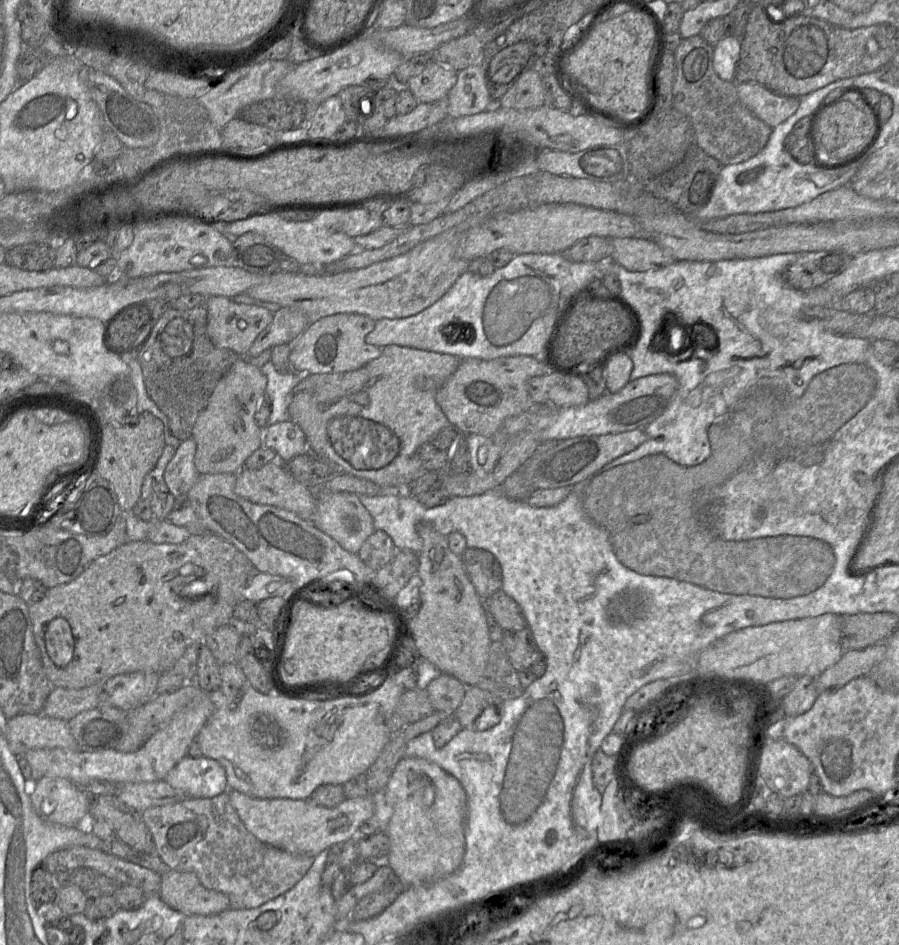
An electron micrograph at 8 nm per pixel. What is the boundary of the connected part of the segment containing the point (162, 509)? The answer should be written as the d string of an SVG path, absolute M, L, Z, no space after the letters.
M166 444L156 466L146 475L142 485L141 498L150 504L155 520L164 520L176 506L176 498L164 480L166 466L175 453L176 448Z

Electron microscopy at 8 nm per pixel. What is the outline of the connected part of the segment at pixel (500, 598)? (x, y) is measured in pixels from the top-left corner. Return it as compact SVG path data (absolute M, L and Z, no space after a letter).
M502 589L496 591L484 603L484 608L504 631L520 630L526 627L526 618L522 608Z

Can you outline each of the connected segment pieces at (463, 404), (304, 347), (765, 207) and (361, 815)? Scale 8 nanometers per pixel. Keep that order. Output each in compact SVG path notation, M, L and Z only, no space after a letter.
M510 356L492 360L462 359L457 370L437 391L435 399L450 424L464 435L493 437L503 422L519 415L533 405L527 382L536 376L561 372L554 361L537 360L531 356Z
M339 313L323 317L311 323L303 333L291 343L290 362L299 374L327 374L353 371L361 368L381 355L382 348L366 343L366 336L375 328L376 321L358 313Z
M854 78L837 80L813 93L800 98L797 111L786 121L773 128L766 146L747 161L723 165L717 188L708 204L692 218L696 223L724 218L736 214L755 214L774 212L797 207L810 202L842 186L849 186L857 169L849 166L837 170L823 170L812 164L801 164L784 149L785 138L792 133L794 125L803 117L810 117L819 101L830 90L843 85L853 84Z
M228 790L230 802L246 829L259 841L291 854L317 856L334 844L357 836L360 825L374 815L372 795L348 799L335 807L323 807L305 800L261 799L237 790Z

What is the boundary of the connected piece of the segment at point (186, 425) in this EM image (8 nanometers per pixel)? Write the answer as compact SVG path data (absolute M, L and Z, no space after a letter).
M206 304L189 310L172 308L154 323L146 345L136 356L142 368L148 396L167 416L171 433L182 441L192 437L196 420L206 408L215 388L232 365L242 357L233 350L215 346L208 334L207 324Z

